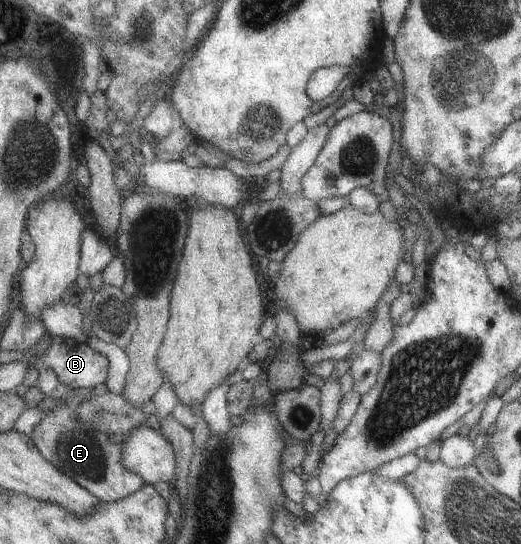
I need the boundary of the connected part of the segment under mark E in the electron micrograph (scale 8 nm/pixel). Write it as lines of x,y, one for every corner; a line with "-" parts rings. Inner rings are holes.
88,388
72,389
67,394
72,398
60,407
44,411
44,417
29,436
46,461
69,475
100,502
113,502
134,493
144,483
137,475
120,465
121,443
112,444
107,434
88,429
75,419
75,407
83,399
91,396
90,392

